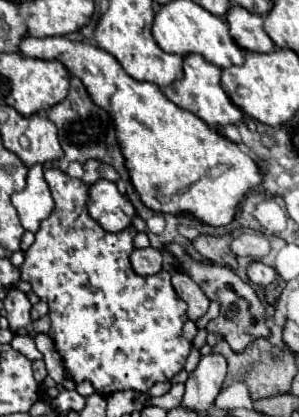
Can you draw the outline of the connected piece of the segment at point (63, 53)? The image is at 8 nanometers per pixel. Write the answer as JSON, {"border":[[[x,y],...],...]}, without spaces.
{"border":[[[23,37],[19,41],[19,55],[45,61],[55,59],[81,79],[91,101],[111,115],[129,179],[151,211],[191,215],[205,225],[225,227],[239,213],[243,197],[261,185],[263,177],[249,153],[241,151],[191,111],[169,101],[159,85],[129,77],[111,53],[67,37]]]}

